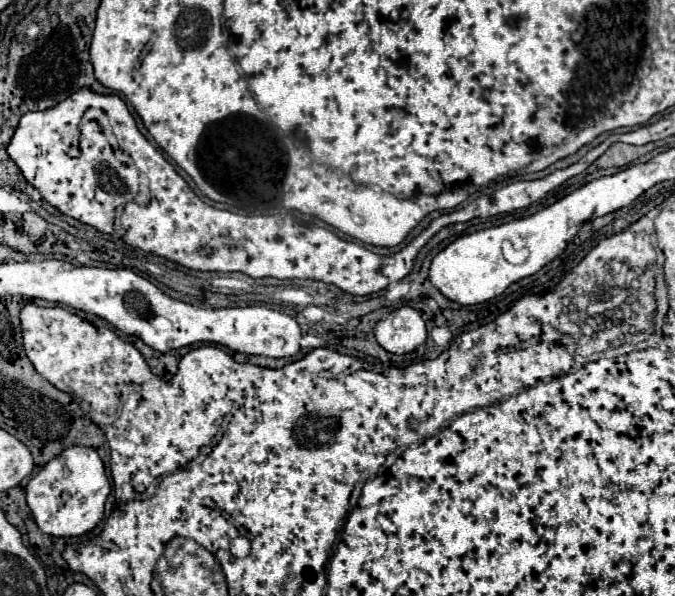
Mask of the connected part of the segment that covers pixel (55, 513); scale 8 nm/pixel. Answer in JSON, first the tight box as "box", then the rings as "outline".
{"box":[27,446,111,538],"outline":[[[71,446],[55,456],[41,472],[29,480],[27,504],[37,526],[49,536],[71,538],[91,532],[103,518],[103,504],[111,492],[111,484],[105,476],[105,466],[93,448]]]}

